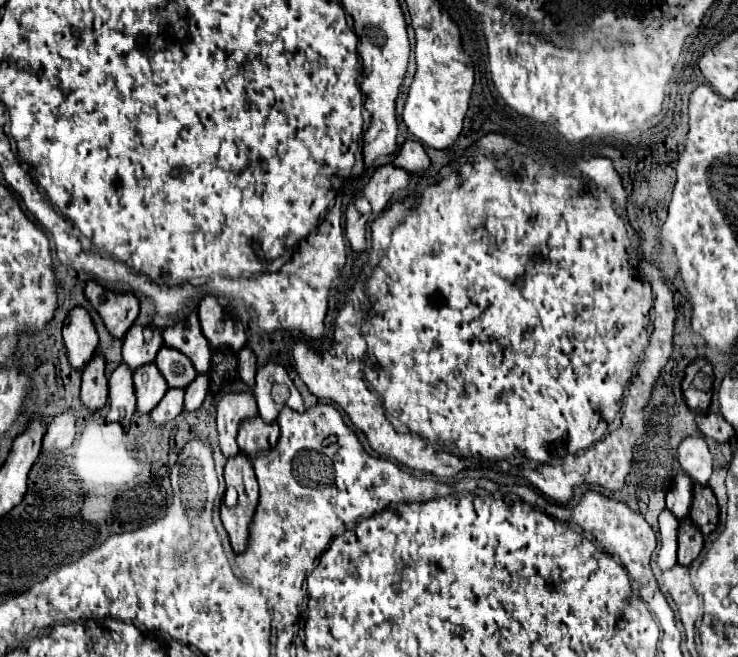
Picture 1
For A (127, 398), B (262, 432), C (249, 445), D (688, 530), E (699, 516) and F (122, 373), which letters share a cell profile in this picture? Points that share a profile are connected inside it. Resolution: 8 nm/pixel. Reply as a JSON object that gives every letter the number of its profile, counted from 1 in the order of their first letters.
{"A":1,"B":2,"C":2,"D":3,"E":4,"F":1}

